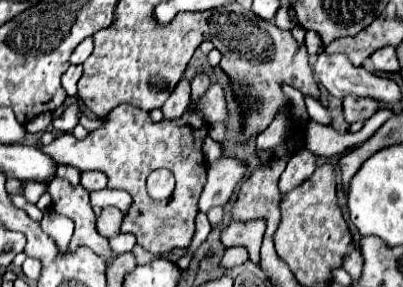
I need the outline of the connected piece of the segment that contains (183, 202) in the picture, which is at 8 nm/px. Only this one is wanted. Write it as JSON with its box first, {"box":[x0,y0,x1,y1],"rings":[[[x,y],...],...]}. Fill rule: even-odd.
{"box":[41,71,211,253],"rings":[[[199,71],[191,83],[191,103],[185,109],[185,117],[195,117],[195,127],[181,119],[163,119],[153,123],[149,115],[133,105],[119,105],[107,117],[103,125],[89,131],[85,139],[77,139],[73,133],[61,133],[55,141],[41,151],[53,155],[59,165],[73,165],[77,169],[99,169],[107,175],[109,189],[123,189],[133,197],[133,207],[125,215],[121,233],[135,233],[137,243],[153,253],[165,253],[175,247],[185,249],[191,243],[195,231],[195,215],[199,213],[199,195],[207,181],[207,161],[203,155],[203,139],[209,133],[207,119],[199,109],[199,101],[211,87],[209,73]],[[167,167],[175,175],[175,191],[165,201],[155,201],[145,191],[145,179],[151,171]]]}

